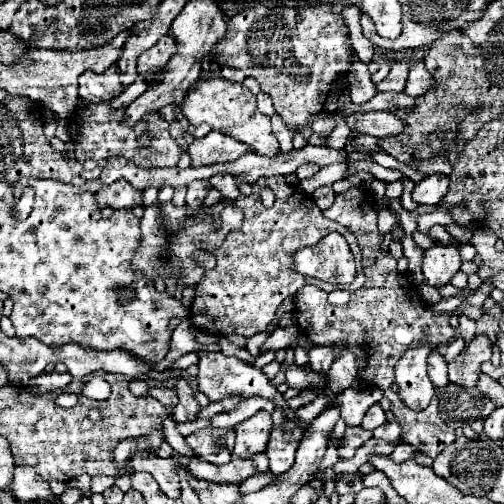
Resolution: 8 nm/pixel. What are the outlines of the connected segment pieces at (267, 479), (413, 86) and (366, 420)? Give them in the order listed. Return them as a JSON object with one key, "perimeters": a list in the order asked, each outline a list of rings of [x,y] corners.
{"perimeters":[[[[272,472],[261,473],[248,478],[244,482],[239,484],[240,491],[244,495],[261,490],[276,479],[276,475]]],[[[417,61],[409,69],[409,79],[405,93],[407,95],[425,95],[433,87],[433,77],[429,77],[429,71],[425,69],[425,61]]],[[[371,405],[371,407],[367,409],[367,413],[365,413],[365,417],[363,417],[363,423],[361,423],[361,427],[363,427],[363,429],[369,429],[369,431],[373,431],[373,429],[381,427],[385,421],[387,421],[387,419],[385,419],[385,413],[383,413],[383,409],[381,409],[379,405]]]]}

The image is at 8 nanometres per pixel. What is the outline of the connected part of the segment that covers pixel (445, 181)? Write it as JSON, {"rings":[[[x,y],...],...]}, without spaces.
{"rings":[[[427,175],[425,179],[421,179],[415,189],[413,189],[413,201],[417,201],[419,205],[437,205],[449,189],[449,177],[447,175]]]}

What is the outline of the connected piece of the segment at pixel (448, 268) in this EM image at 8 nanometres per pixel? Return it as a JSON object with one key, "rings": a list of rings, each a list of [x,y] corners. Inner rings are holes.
{"rings":[[[435,243],[431,249],[425,251],[423,259],[423,275],[425,283],[431,287],[445,287],[453,275],[459,271],[461,259],[459,259],[459,249],[455,245],[441,245]]]}

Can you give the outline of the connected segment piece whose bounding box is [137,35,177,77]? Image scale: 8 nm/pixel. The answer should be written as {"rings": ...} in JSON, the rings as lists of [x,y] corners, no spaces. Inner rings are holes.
{"rings":[[[171,35],[161,37],[161,41],[157,41],[157,45],[147,49],[145,53],[141,53],[141,57],[137,59],[139,75],[145,77],[149,73],[161,71],[167,65],[167,61],[173,57],[173,53],[177,53],[177,41],[173,41]]]}

